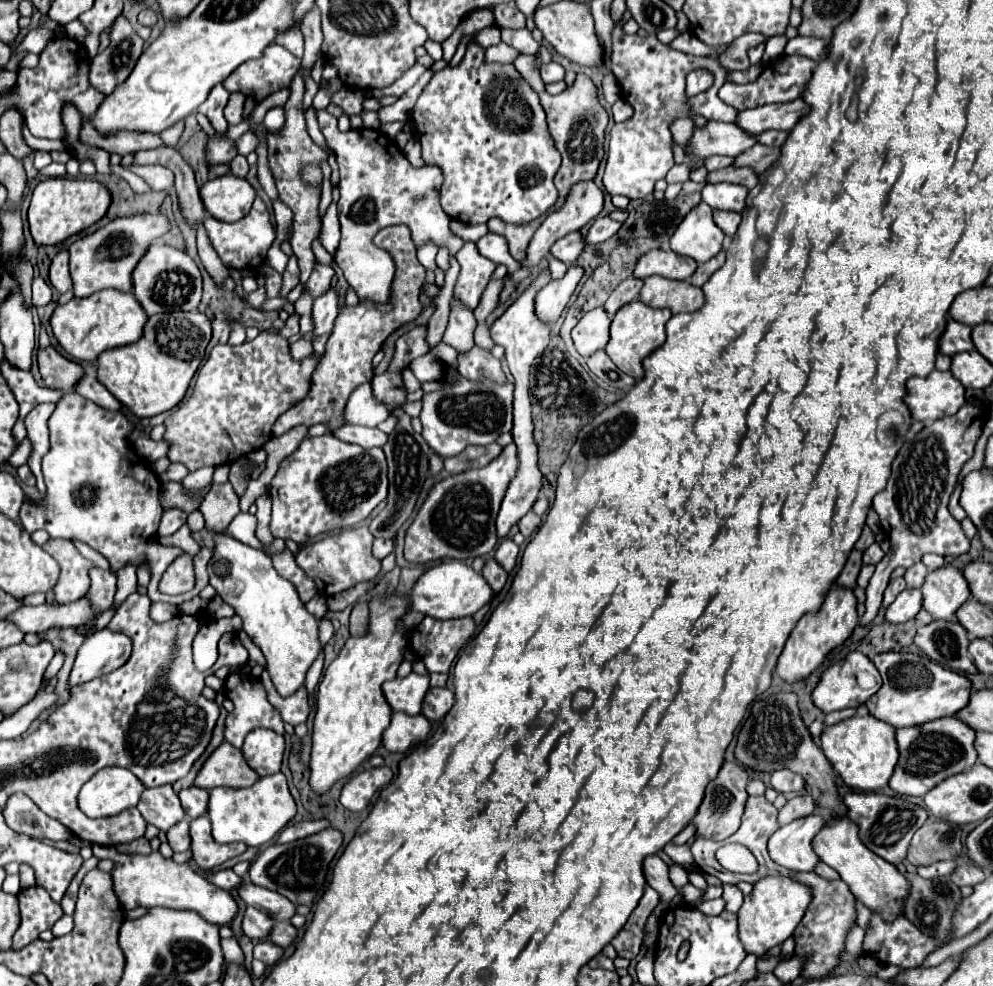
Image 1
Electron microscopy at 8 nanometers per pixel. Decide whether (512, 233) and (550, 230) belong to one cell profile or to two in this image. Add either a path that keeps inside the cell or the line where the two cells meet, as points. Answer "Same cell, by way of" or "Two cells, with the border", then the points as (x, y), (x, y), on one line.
Two cells, with the border (519, 261), (525, 257), (528, 242), (534, 236), (534, 232), (541, 226), (541, 223), (546, 220), (547, 214)

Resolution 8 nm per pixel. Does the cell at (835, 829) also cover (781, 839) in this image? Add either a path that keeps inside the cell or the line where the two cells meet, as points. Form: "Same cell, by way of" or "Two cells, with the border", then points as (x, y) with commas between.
Two cells, with the border (819, 861), (819, 856), (814, 852), (812, 842), (814, 836), (826, 826), (828, 817)

